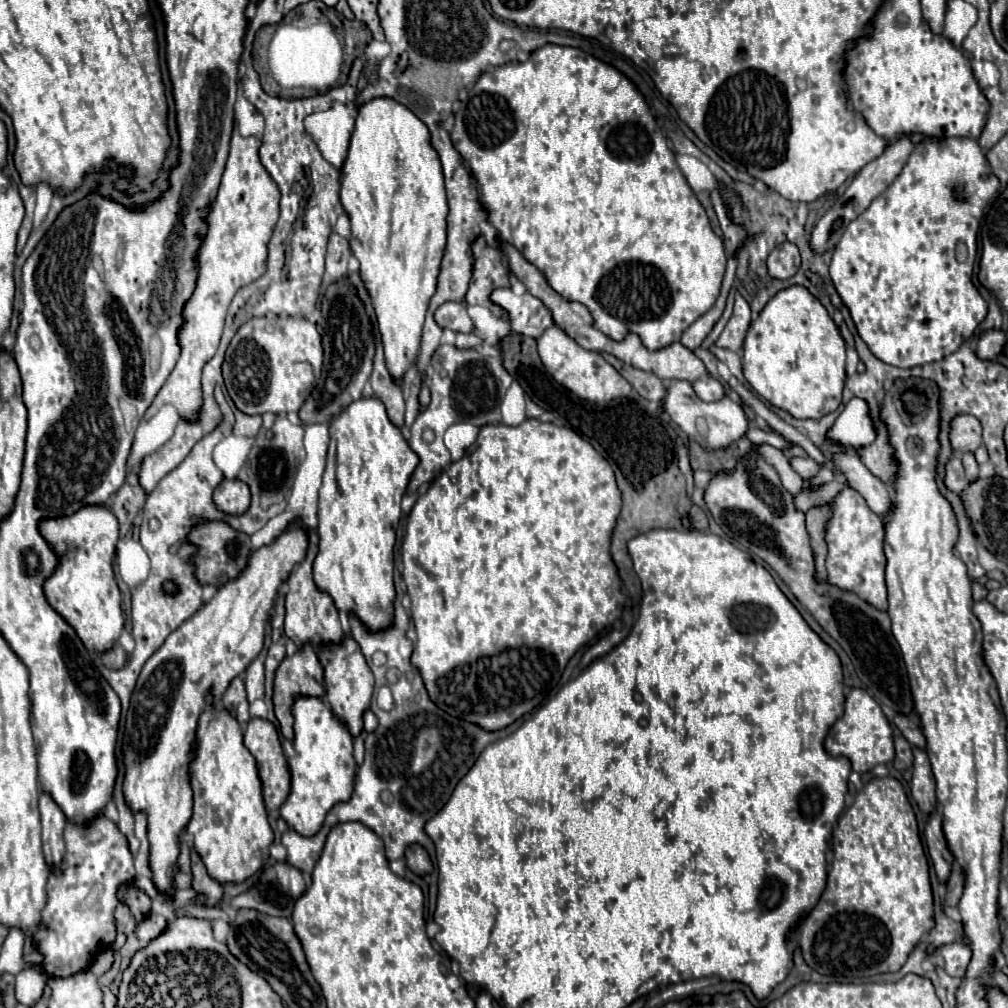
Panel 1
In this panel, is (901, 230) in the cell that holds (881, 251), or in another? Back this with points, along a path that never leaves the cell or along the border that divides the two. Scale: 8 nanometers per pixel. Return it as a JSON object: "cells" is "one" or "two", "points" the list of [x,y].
{"cells":"one","points":[[884,256]]}

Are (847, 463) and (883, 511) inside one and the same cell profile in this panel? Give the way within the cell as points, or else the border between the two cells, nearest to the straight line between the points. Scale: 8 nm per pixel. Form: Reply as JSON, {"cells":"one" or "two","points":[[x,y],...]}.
{"cells":"one","points":[[863,484]]}

